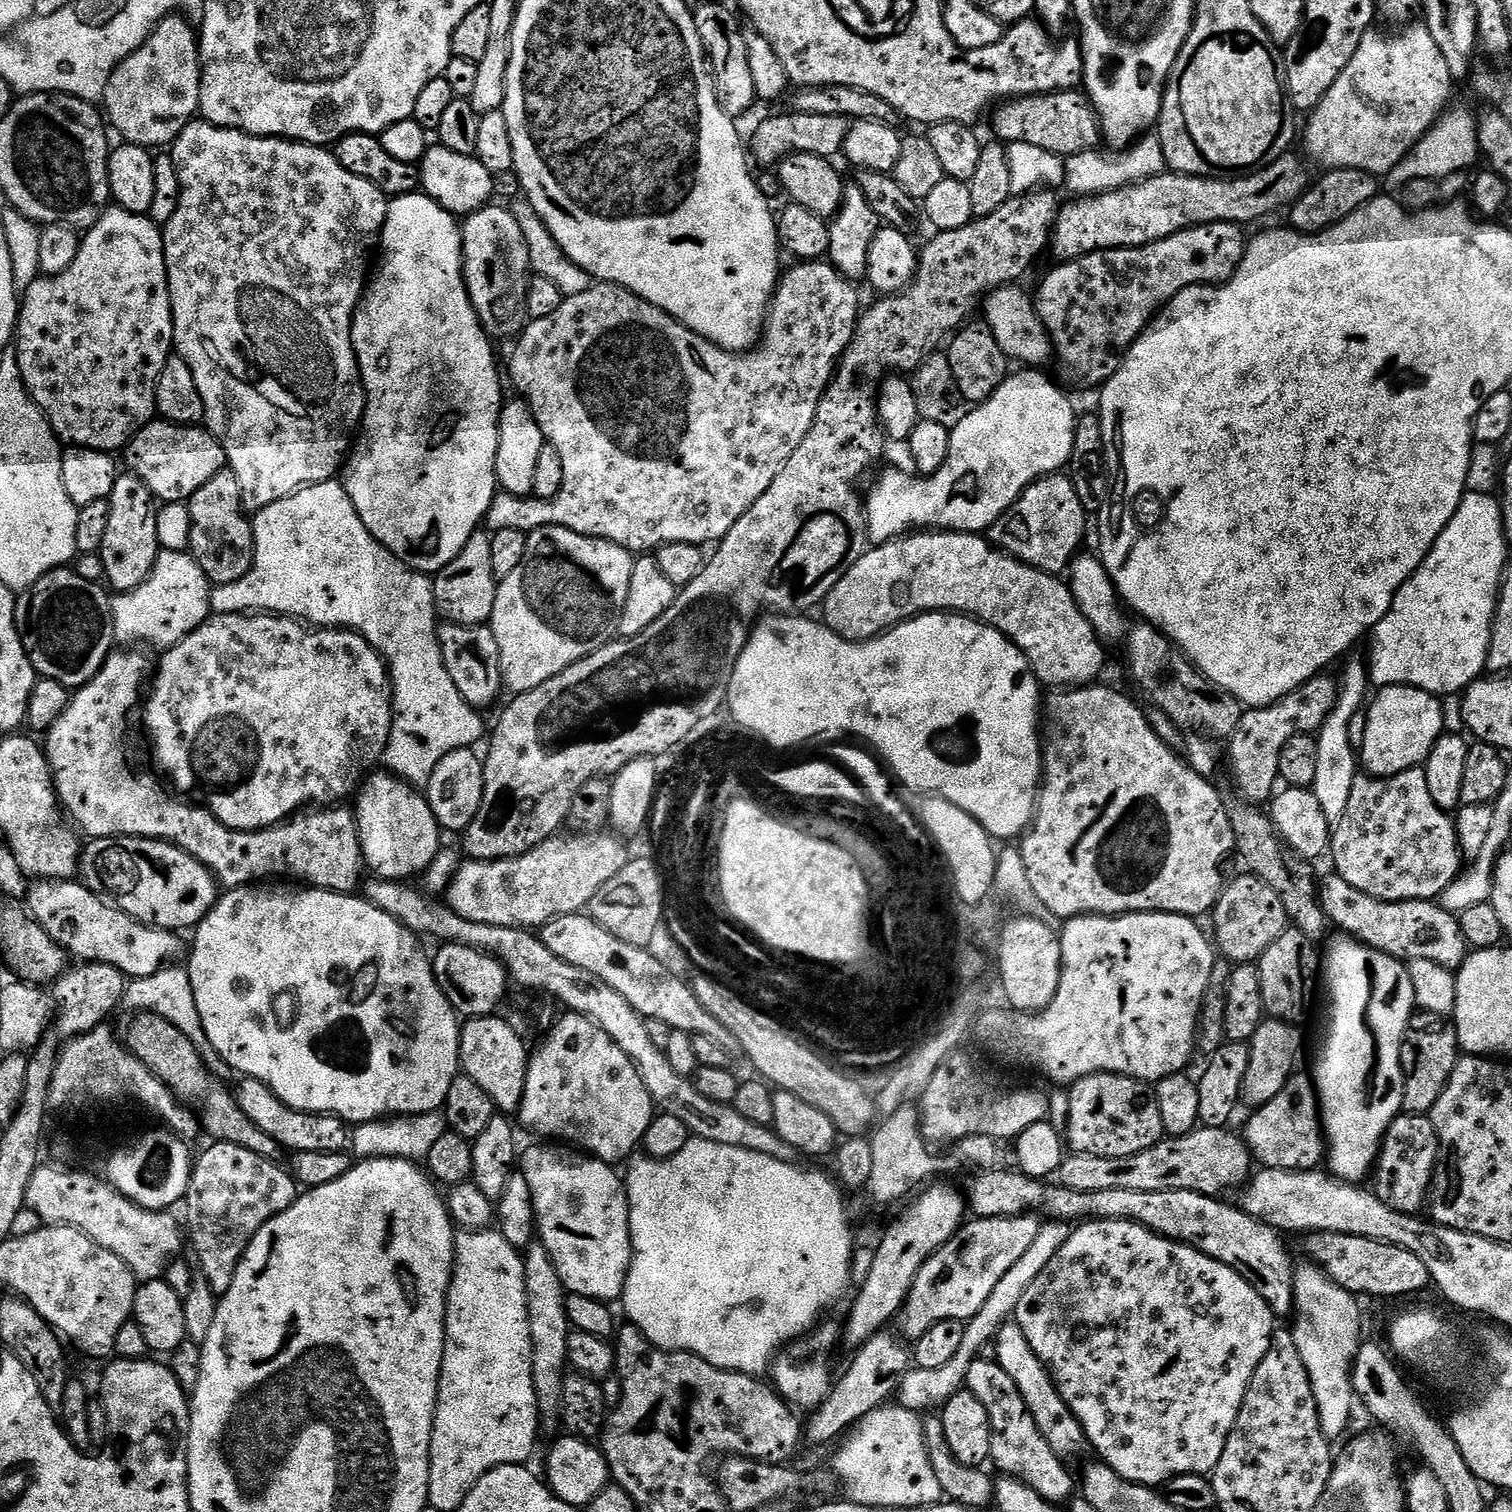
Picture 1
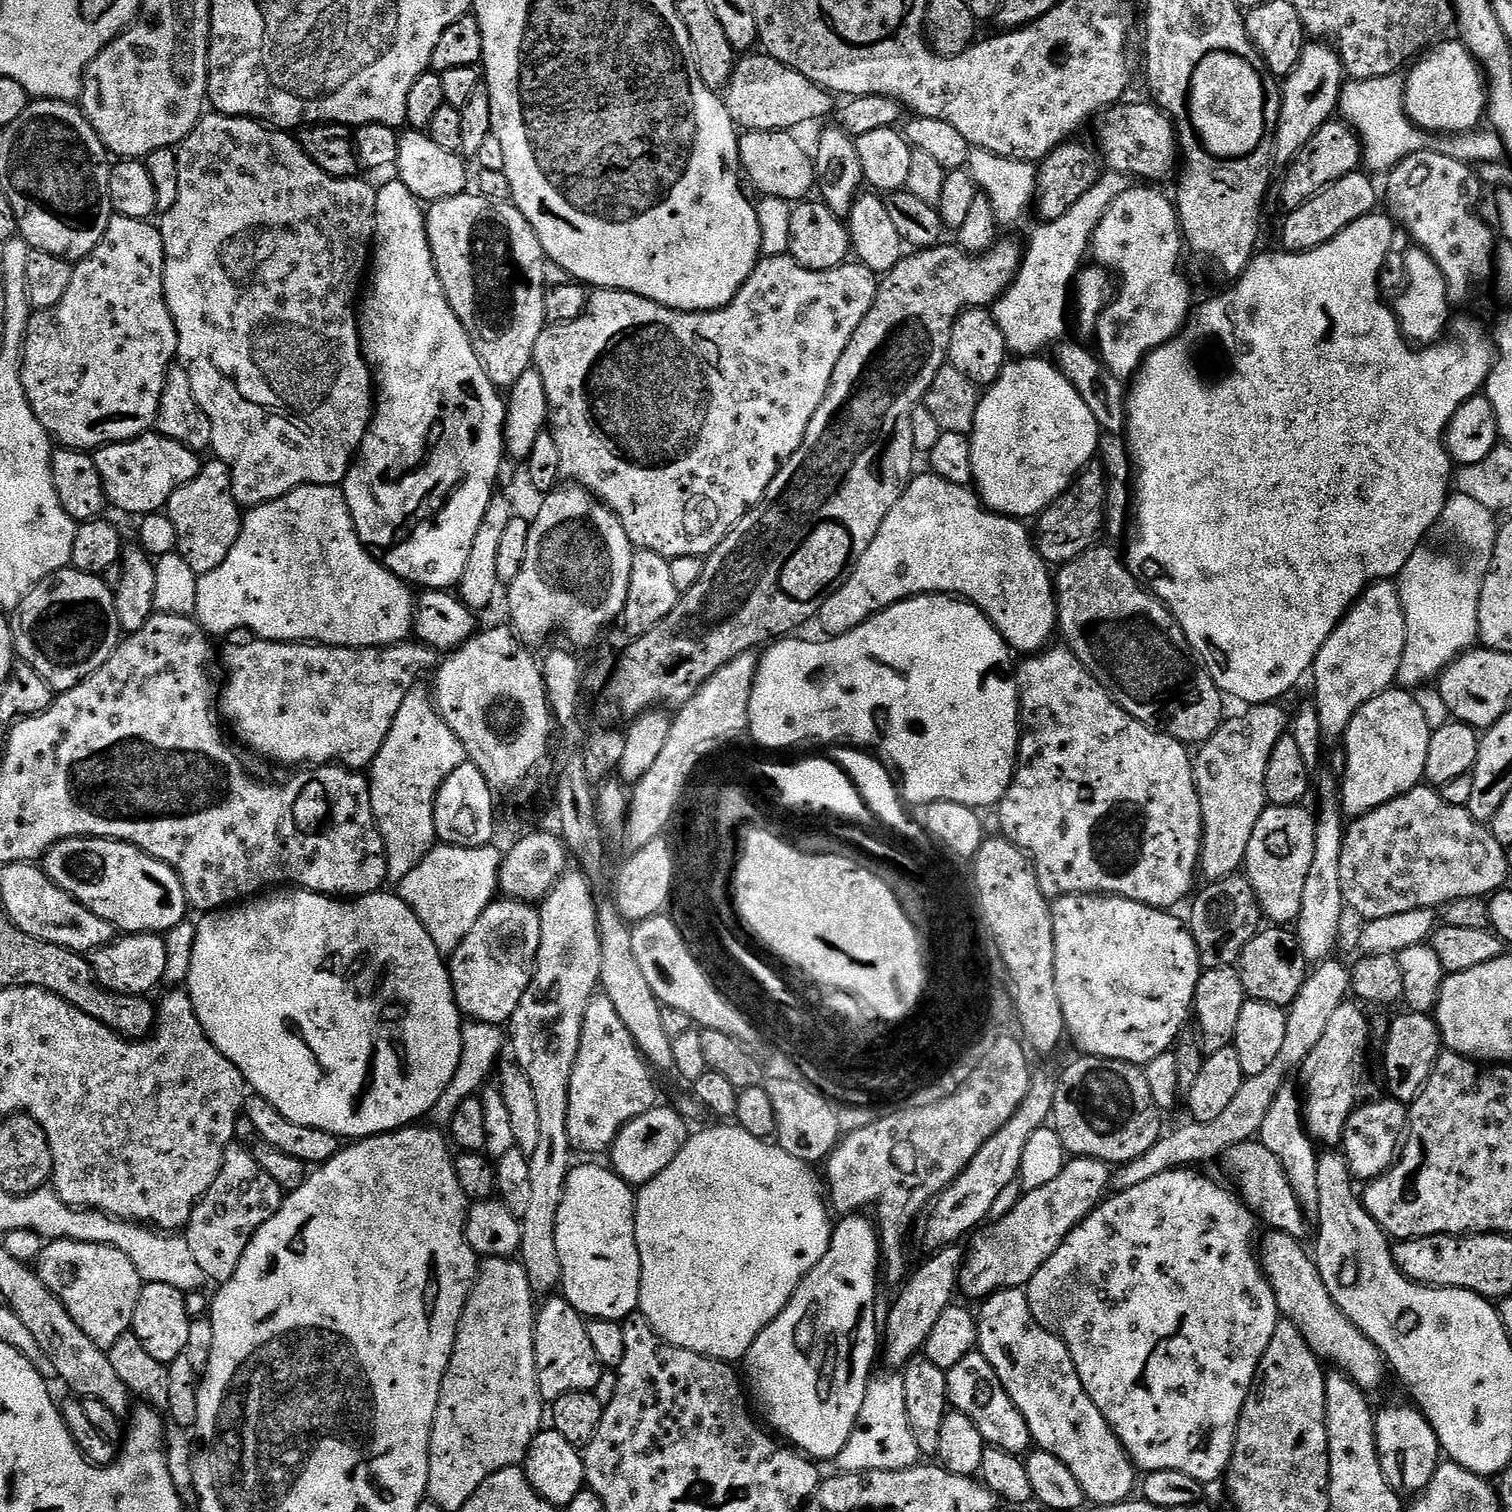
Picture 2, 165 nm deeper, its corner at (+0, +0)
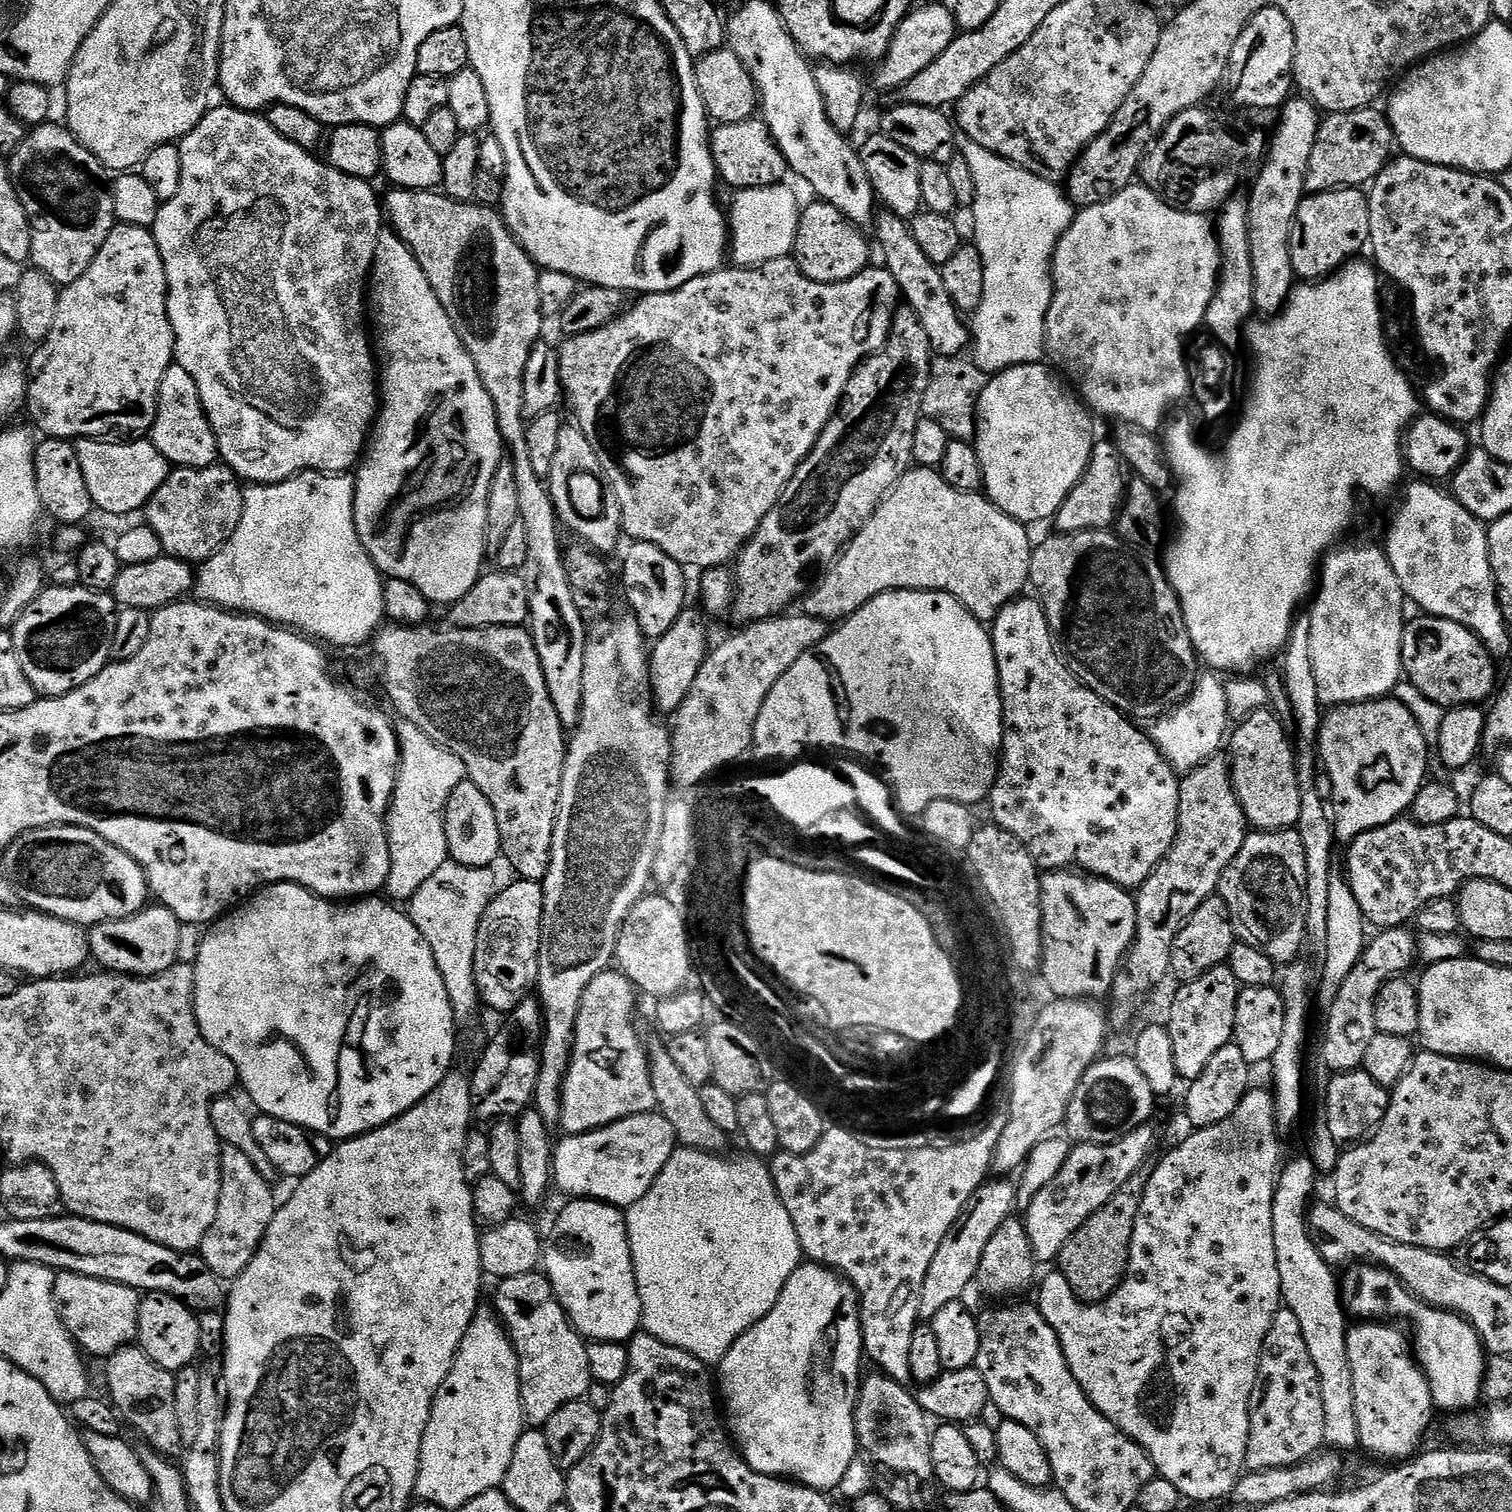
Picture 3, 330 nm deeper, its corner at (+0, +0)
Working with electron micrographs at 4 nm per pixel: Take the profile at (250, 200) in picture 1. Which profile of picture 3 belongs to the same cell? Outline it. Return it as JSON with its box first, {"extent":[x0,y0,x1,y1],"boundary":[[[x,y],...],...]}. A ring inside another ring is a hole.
{"extent":[151,107,382,486],"boundary":[[[209,107],[198,126],[194,126],[194,130],[179,141],[182,183],[174,198],[161,203],[156,223],[151,227],[166,270],[168,317],[176,339],[175,363],[180,364],[190,378],[194,378],[204,413],[216,435],[219,459],[241,481],[255,486],[277,484],[302,472],[347,473],[361,459],[378,415],[378,364],[366,323],[366,289],[370,284],[376,243],[382,231],[381,197],[376,197],[369,181],[350,178],[350,174],[342,174],[323,159],[315,160],[309,149],[294,146],[290,138],[282,138],[282,134],[278,134],[278,130],[274,130],[263,115],[243,112],[241,108],[223,107]]]}

